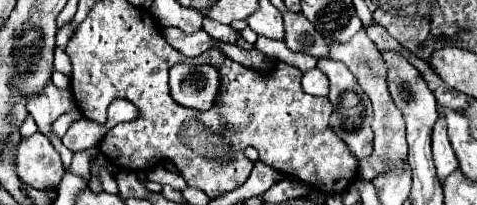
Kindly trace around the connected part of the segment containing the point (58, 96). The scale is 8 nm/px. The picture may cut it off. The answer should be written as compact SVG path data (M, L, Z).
M47 84L39 96L31 96L26 102L26 109L34 118L38 131L44 134L44 125L51 125L61 114L71 111L75 107L75 98L71 90L61 90Z

